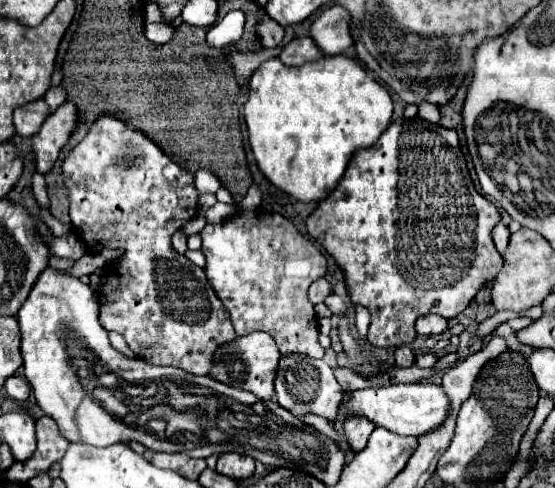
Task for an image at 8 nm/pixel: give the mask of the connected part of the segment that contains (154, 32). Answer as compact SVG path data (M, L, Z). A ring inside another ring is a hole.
M151 23L145 27L145 37L157 45L163 45L171 39L173 35L173 27L169 25L163 25L163 23Z

